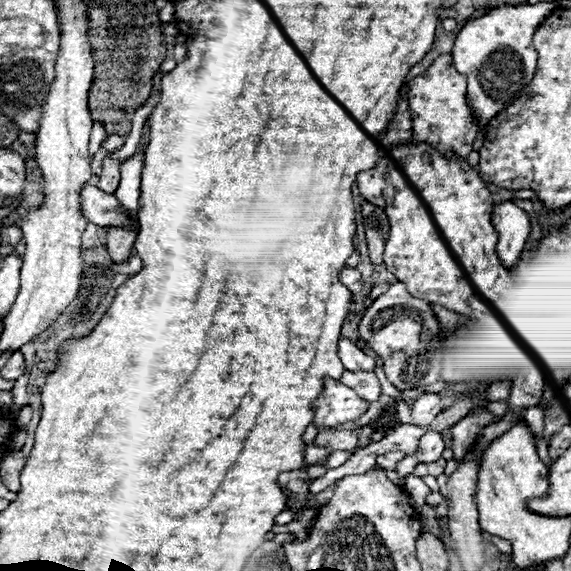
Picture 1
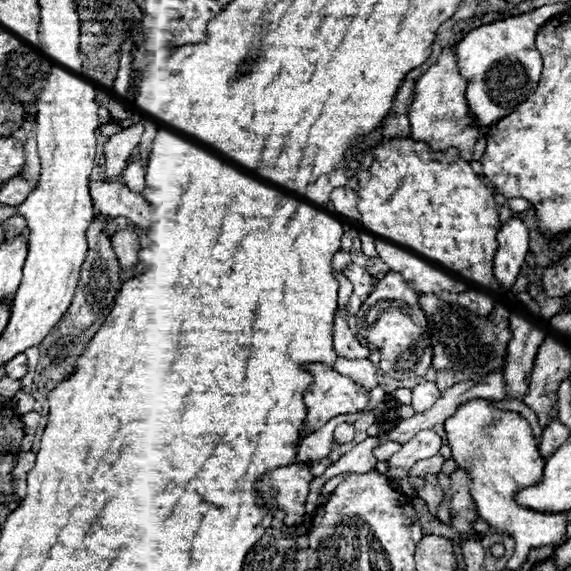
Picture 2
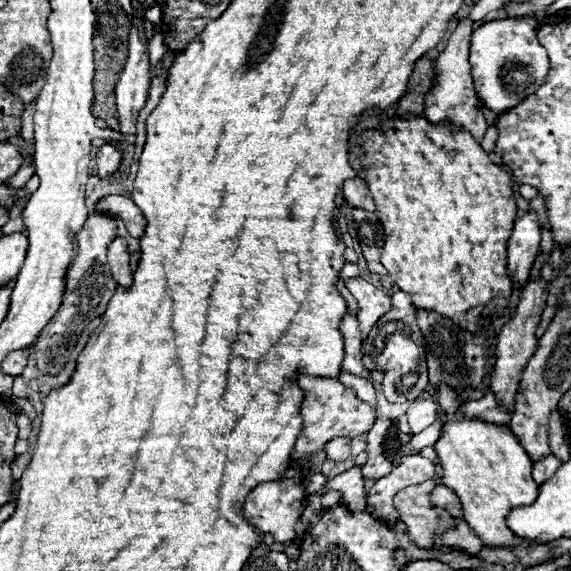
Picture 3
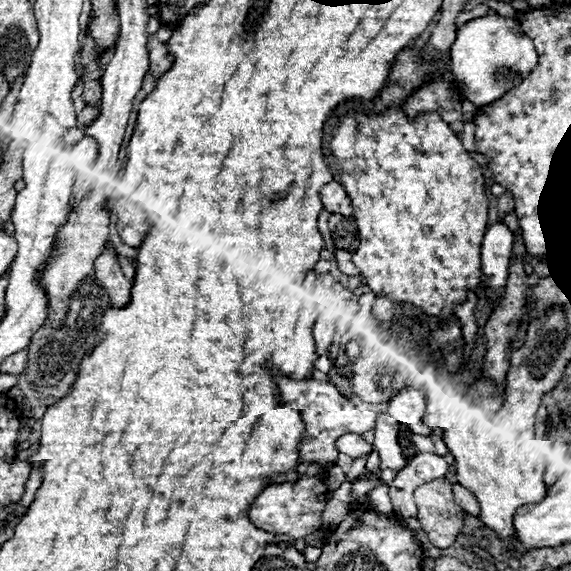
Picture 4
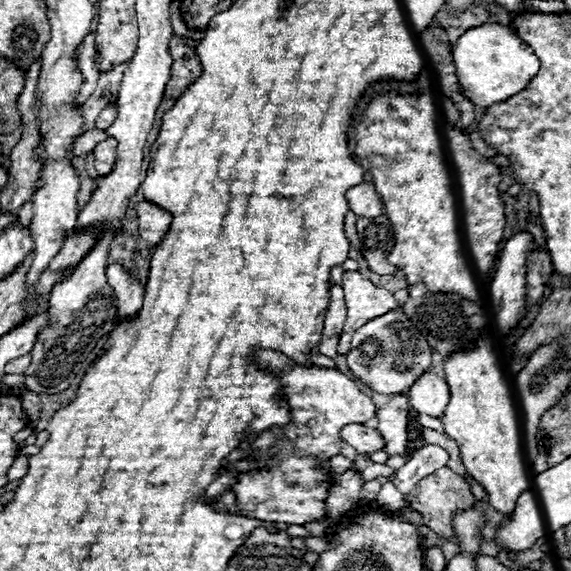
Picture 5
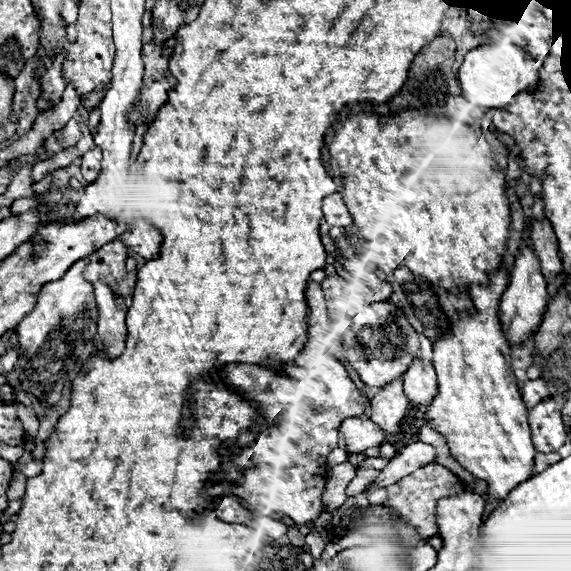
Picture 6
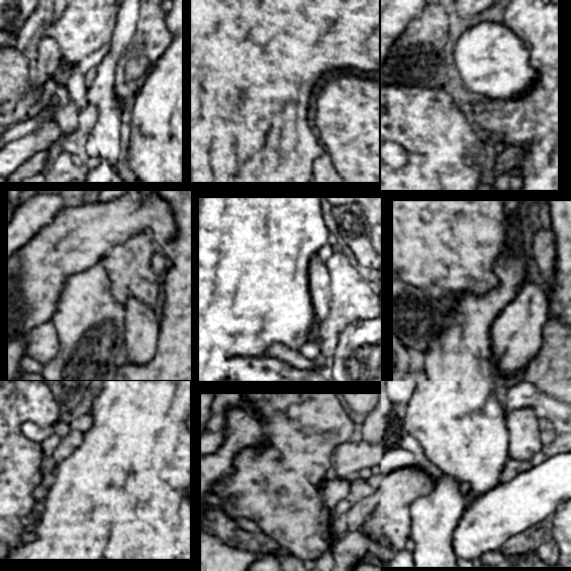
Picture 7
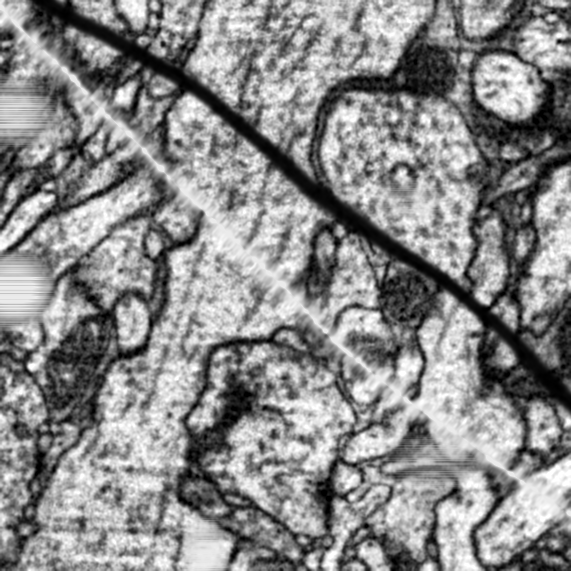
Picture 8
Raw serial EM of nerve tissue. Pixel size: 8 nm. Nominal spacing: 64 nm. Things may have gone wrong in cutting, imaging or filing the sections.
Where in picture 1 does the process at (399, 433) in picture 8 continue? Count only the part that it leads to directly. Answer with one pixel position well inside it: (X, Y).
(336, 440)

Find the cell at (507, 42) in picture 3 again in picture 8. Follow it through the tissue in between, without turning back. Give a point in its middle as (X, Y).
(503, 86)

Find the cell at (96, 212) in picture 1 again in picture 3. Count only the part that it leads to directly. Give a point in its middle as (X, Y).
(127, 209)

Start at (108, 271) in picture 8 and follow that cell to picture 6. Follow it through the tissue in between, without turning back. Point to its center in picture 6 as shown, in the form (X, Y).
(107, 265)

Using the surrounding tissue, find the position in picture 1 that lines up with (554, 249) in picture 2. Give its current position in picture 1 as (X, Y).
(554, 237)

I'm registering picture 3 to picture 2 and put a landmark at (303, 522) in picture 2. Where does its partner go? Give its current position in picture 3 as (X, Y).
(292, 541)

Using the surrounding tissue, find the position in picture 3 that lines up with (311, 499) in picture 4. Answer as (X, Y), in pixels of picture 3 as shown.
(293, 501)

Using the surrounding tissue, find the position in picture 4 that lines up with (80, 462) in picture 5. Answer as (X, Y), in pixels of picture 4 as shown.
(98, 471)

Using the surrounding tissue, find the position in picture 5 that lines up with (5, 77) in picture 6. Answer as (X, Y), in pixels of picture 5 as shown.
(19, 58)

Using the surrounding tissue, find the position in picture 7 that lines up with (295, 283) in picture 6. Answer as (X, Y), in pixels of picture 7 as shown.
(301, 269)

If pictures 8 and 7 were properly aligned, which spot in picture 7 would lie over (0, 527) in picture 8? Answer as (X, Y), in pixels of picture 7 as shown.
(10, 533)

